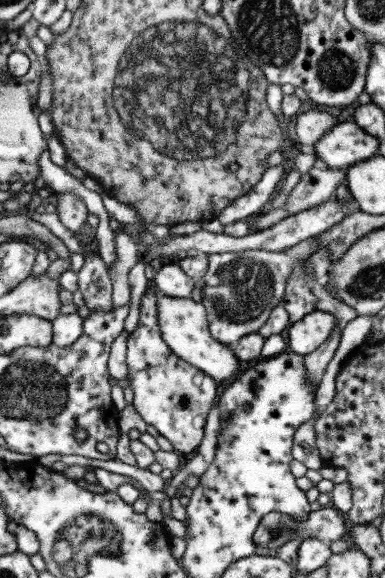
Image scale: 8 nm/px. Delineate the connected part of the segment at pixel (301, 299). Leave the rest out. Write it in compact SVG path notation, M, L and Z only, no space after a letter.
M306 260L298 261L290 270L281 305L286 310L291 324L315 310L329 312L338 318L340 327L356 318L357 312L350 306L332 299L326 293L323 284L318 283L316 277L306 269Z

